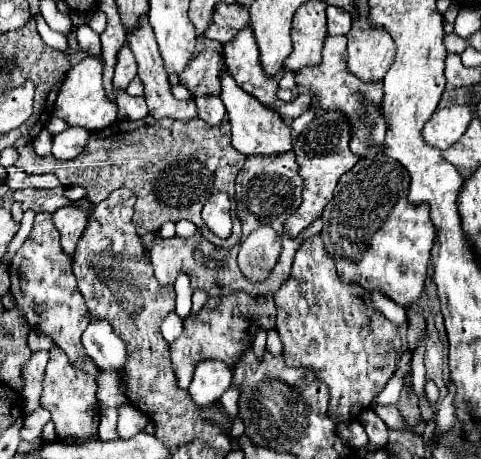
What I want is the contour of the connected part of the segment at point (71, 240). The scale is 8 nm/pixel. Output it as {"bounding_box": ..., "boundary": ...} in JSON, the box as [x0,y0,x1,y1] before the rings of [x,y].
{"bounding_box":[52,204,88,256],"boundary":[[[68,204],[60,210],[56,210],[52,214],[52,220],[54,220],[54,226],[60,232],[60,242],[62,242],[64,252],[68,256],[72,256],[74,248],[76,248],[76,242],[80,240],[84,228],[86,228],[88,212],[80,206],[76,206],[76,204]]]}

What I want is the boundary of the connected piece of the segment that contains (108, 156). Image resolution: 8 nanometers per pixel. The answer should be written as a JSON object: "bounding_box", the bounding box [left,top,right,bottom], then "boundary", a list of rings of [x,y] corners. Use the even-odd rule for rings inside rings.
{"bounding_box":[14,118,246,248],"boundary":[[[160,118],[152,124],[138,120],[118,120],[100,132],[92,132],[88,148],[76,160],[54,160],[54,156],[38,156],[32,140],[22,136],[14,144],[18,152],[16,168],[26,174],[56,174],[64,186],[82,186],[88,190],[92,202],[104,200],[116,188],[130,188],[136,194],[134,226],[140,236],[158,230],[164,222],[178,222],[182,218],[194,222],[200,234],[220,248],[232,248],[240,244],[240,220],[234,218],[232,234],[222,240],[208,232],[200,218],[202,206],[208,196],[216,192],[234,194],[234,180],[244,166],[246,156],[230,144],[230,124],[218,124],[216,128],[204,124],[200,118],[172,120]]]}

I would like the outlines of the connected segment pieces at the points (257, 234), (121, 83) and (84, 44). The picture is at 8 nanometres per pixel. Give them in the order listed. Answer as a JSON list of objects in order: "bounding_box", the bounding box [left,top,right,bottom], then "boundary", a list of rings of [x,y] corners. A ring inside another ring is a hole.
[{"bounding_box":[238,226,280,282],"boundary":[[[260,226],[246,240],[242,240],[238,266],[250,282],[262,282],[266,280],[266,274],[270,274],[276,266],[280,252],[280,236],[270,226]]]},{"bounding_box":[114,46,136,90],"boundary":[[[122,46],[116,62],[116,74],[114,74],[114,86],[120,90],[126,90],[130,80],[136,76],[136,60],[128,46]]]},{"bounding_box":[76,26,102,58],"boundary":[[[80,26],[80,28],[76,28],[76,34],[78,34],[80,48],[84,48],[84,52],[88,52],[90,56],[100,58],[100,54],[102,54],[100,36],[98,36],[90,26]]]}]

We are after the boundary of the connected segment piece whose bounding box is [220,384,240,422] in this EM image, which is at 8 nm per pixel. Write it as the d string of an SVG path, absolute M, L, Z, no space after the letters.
M232 384L224 394L222 394L222 398L220 398L220 404L224 406L224 410L228 412L228 418L230 418L230 422L234 420L234 416L238 414L238 388Z

